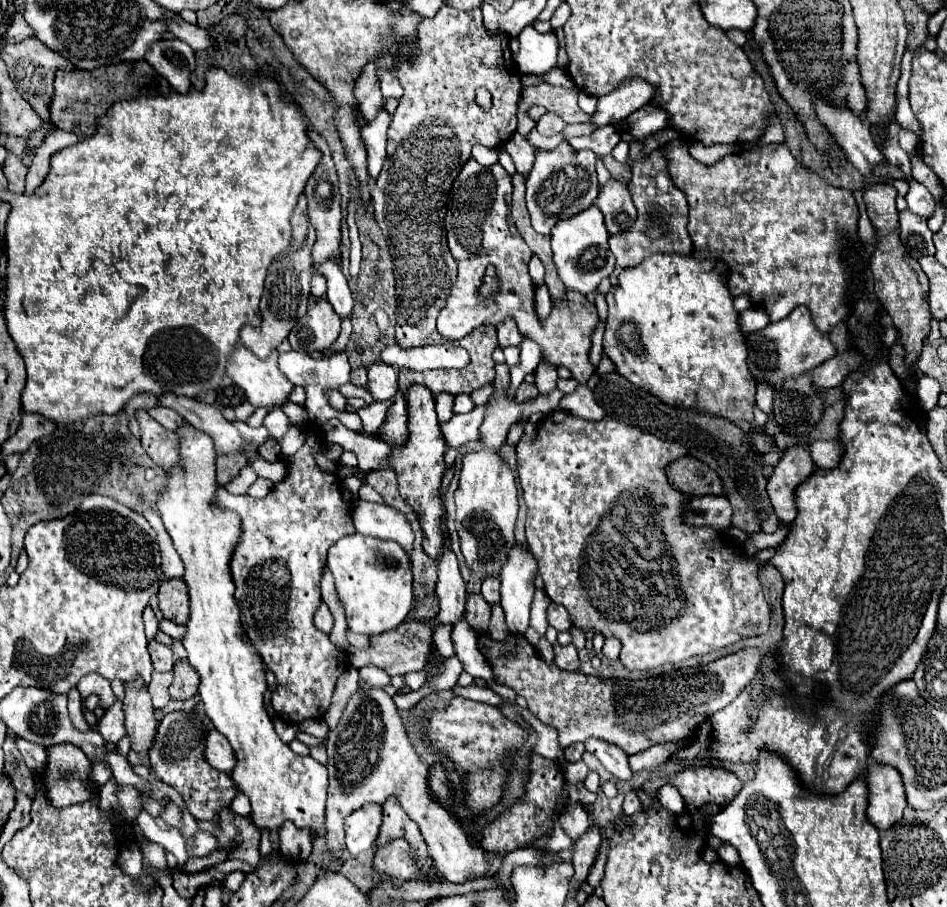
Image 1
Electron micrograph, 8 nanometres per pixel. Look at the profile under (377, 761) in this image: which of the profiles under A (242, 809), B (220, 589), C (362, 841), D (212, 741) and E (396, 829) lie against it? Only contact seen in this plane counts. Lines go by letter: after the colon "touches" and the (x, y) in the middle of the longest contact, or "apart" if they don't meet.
A: apart
B: touches (326, 796)
C: touches (351, 815)
D: apart
E: touches (415, 822)

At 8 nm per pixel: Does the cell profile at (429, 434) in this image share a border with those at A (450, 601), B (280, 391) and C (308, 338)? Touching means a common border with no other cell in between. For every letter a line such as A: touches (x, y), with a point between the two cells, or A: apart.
A: touches (444, 543)
B: apart
C: apart

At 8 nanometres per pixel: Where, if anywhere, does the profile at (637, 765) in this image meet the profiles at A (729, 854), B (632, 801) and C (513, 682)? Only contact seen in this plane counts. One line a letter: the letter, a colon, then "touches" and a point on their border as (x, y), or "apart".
A: apart
B: apart
C: touches (658, 744)

